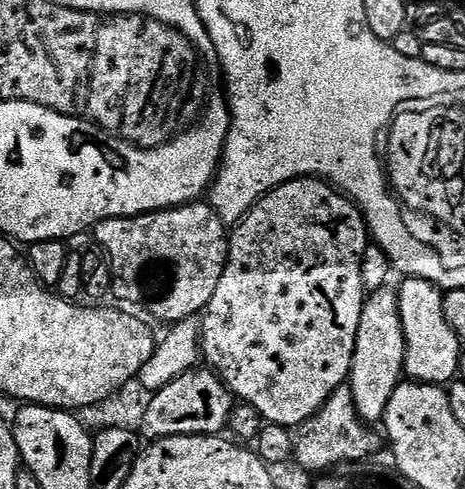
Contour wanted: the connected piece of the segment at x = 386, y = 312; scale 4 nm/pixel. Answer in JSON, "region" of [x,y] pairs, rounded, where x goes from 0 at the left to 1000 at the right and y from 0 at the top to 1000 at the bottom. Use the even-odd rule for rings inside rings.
{"region":[[[832,585],[785,611],[761,708],[753,791],[761,806],[761,830],[785,867],[809,871],[824,861],[830,830],[869,767],[869,677],[856,634],[856,597],[849,587]]]}

